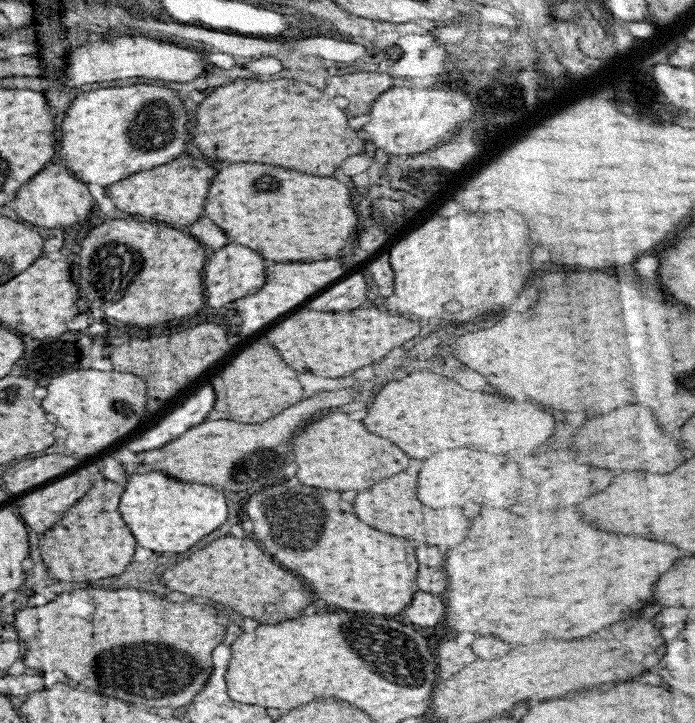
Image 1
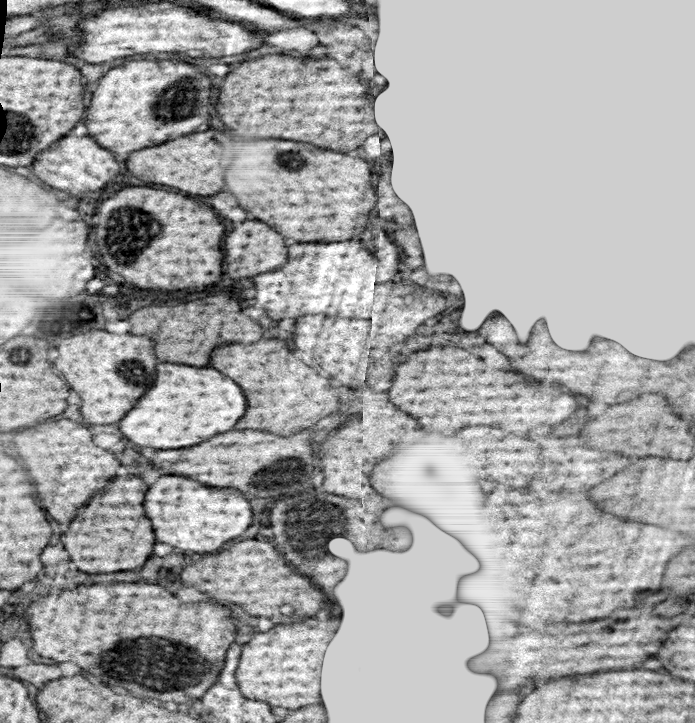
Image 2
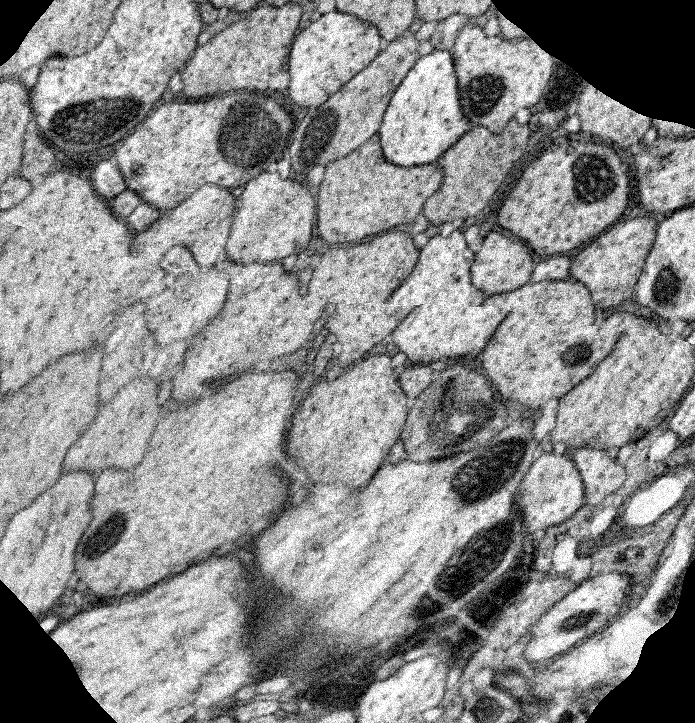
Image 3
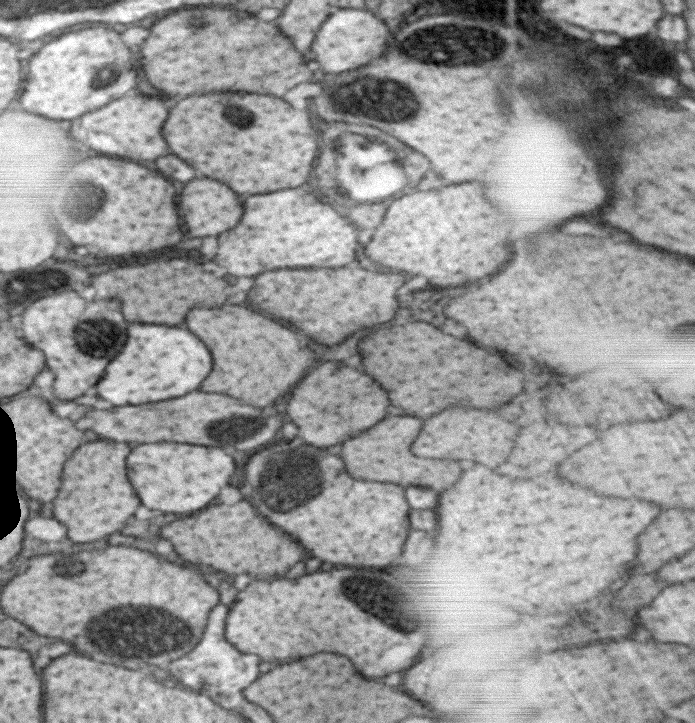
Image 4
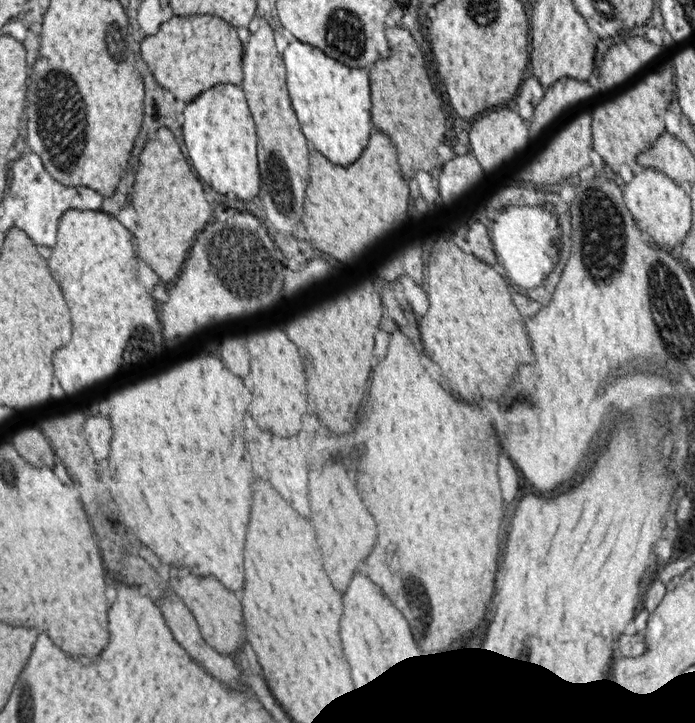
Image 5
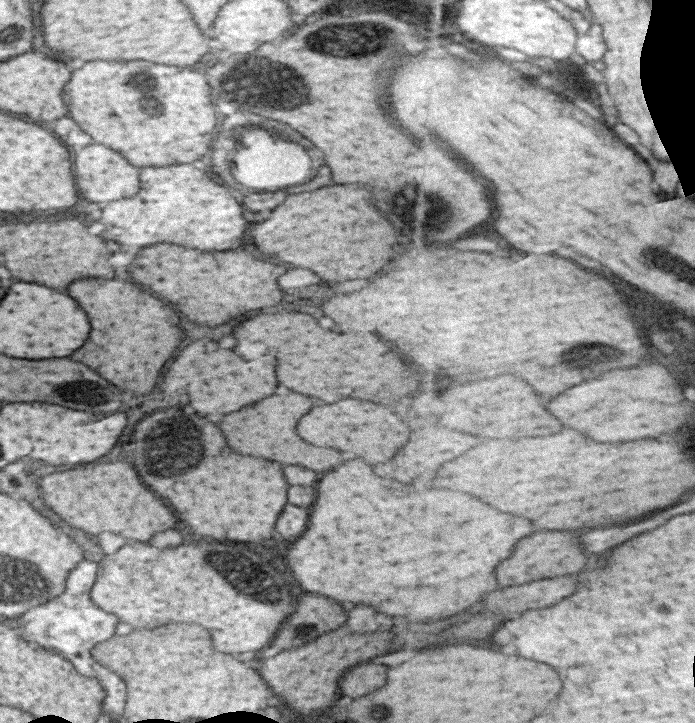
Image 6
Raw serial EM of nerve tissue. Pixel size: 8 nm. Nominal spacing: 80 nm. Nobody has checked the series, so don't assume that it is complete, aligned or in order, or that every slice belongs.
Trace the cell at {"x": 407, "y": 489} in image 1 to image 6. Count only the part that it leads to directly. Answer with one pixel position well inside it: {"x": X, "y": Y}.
{"x": 266, "y": 430}

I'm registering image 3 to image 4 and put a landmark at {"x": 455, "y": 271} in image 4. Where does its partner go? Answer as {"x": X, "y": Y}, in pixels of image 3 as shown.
{"x": 317, "y": 402}

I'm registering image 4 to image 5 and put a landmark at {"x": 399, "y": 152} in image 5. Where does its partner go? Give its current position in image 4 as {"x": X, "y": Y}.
{"x": 203, "y": 307}

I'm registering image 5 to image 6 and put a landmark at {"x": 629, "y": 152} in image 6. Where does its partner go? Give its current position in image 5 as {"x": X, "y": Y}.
{"x": 638, "y": 604}

